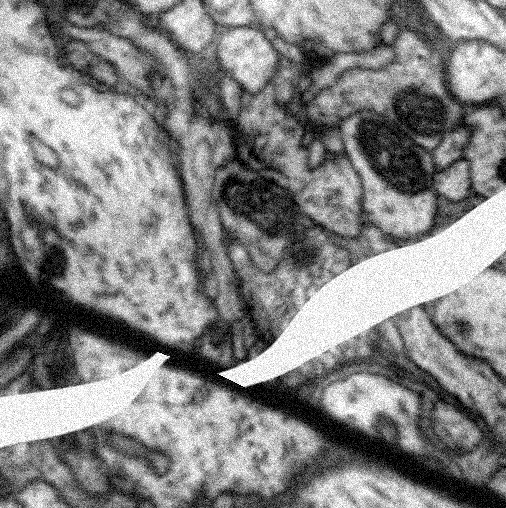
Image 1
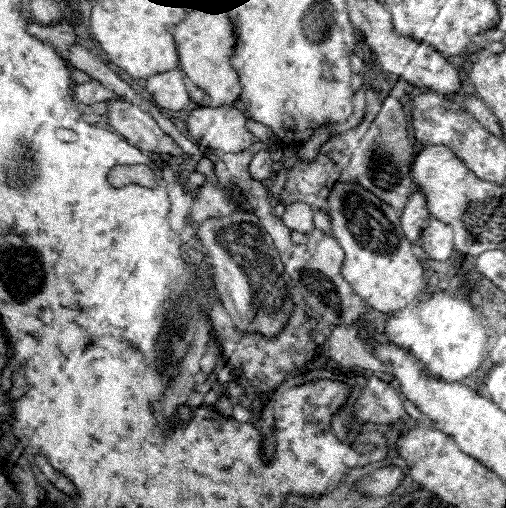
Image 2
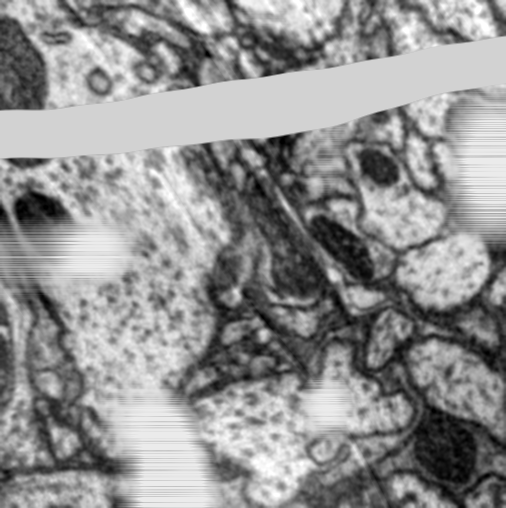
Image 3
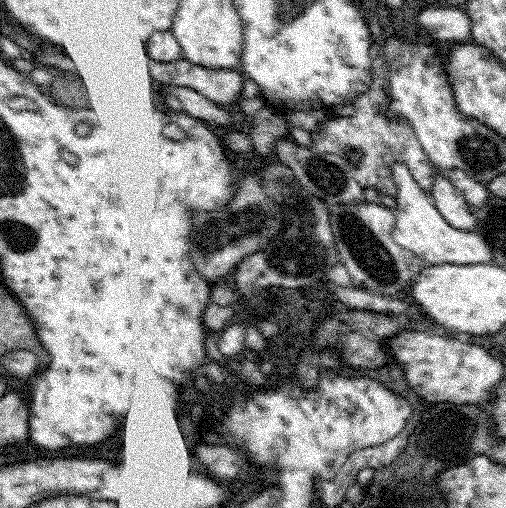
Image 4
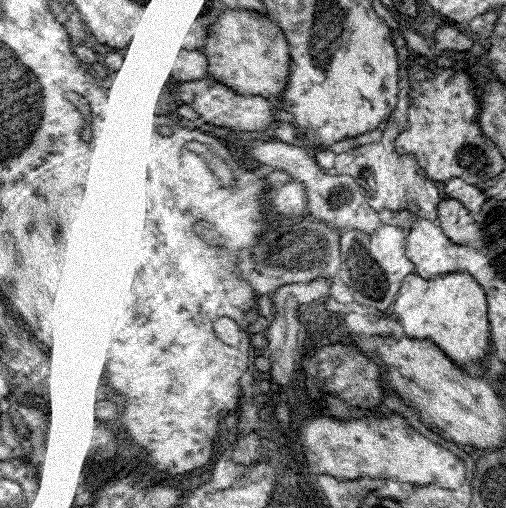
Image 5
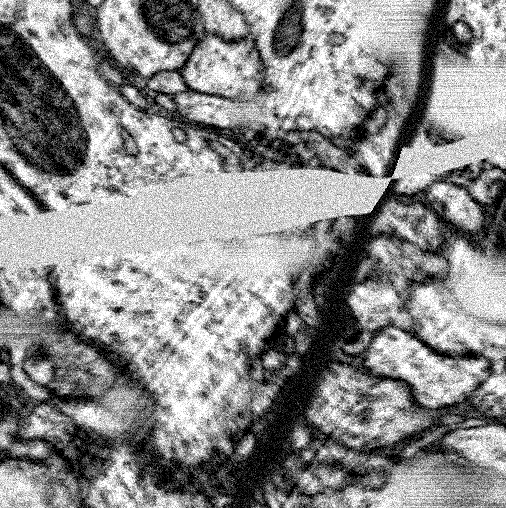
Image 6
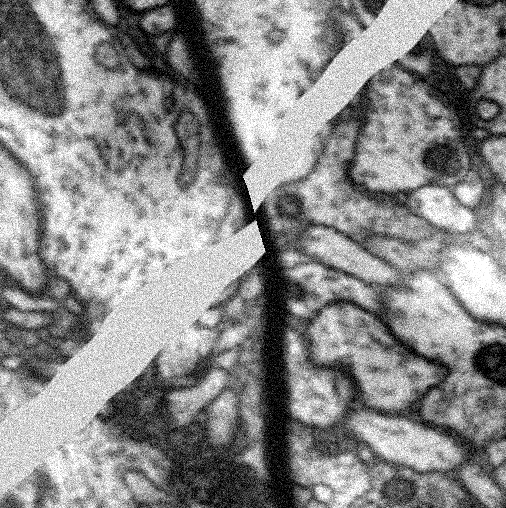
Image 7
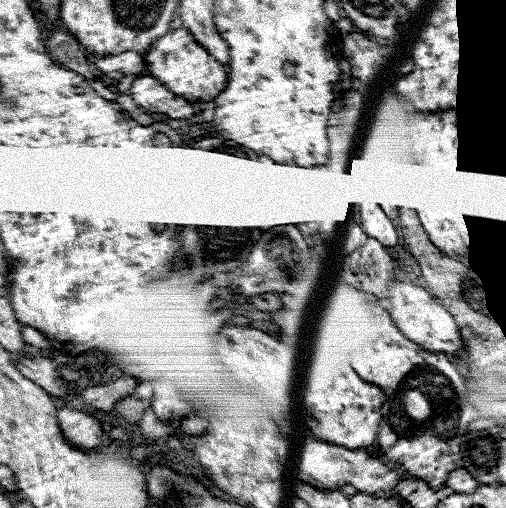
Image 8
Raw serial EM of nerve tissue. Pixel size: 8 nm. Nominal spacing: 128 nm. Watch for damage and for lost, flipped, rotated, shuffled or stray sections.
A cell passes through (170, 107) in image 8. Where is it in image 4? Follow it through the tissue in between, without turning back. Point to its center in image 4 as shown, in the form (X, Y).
(220, 86)

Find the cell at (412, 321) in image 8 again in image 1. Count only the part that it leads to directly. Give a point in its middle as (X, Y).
(448, 152)

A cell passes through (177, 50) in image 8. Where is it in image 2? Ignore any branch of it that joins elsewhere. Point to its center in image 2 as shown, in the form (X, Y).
(205, 40)

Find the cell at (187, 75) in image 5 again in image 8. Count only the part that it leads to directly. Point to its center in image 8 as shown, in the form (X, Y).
(127, 64)

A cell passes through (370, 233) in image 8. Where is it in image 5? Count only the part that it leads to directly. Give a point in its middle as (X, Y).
(474, 200)

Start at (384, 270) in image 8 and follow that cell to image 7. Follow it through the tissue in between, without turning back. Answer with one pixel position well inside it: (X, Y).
(409, 256)

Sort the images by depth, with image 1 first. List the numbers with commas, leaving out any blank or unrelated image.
1, 2, 3, 4, 5, 6, 7, 8

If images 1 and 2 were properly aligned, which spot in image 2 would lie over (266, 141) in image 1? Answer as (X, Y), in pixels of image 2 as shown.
(251, 187)

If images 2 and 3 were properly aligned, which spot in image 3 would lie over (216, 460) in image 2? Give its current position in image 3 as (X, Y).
(261, 399)

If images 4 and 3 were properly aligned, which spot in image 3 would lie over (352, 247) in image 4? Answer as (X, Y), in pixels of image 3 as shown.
(334, 266)

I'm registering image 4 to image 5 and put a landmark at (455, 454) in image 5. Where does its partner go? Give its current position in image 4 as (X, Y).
(403, 411)

